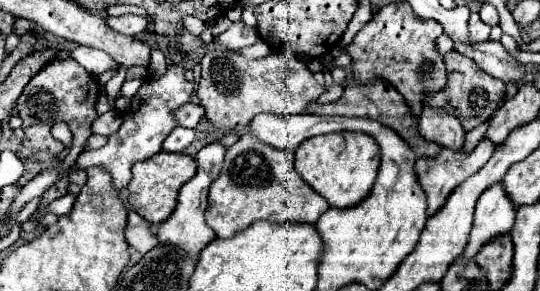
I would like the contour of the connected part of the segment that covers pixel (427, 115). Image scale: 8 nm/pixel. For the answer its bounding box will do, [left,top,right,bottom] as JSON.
[420,107,466,149]

